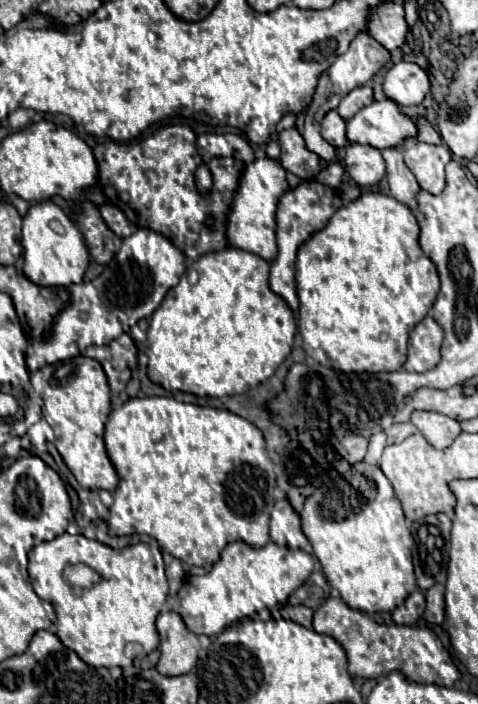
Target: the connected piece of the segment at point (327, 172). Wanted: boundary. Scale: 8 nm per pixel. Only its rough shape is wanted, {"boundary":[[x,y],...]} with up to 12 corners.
{"boundary":[[331,163],[317,177],[321,185],[339,189],[343,167]]}

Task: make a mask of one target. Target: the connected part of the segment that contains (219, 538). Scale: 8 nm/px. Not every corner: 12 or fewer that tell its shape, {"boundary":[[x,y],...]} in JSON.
{"boundary":[[133,397],[105,423],[113,537],[207,567],[263,547],[273,461],[247,419]]}

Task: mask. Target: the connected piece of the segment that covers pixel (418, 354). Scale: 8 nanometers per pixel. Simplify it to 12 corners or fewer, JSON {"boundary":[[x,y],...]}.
{"boundary":[[431,315],[413,329],[403,369],[423,373],[441,361],[443,329]]}

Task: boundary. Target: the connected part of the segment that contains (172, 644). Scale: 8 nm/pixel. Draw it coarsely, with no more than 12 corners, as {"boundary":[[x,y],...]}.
{"boundary":[[175,611],[159,613],[163,675],[189,673],[199,637]]}

